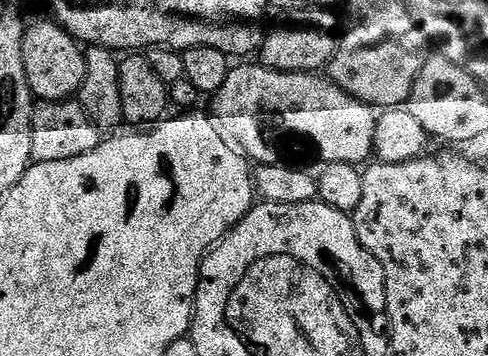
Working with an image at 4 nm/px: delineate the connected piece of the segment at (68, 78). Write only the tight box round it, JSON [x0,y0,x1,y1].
[22,20,86,102]

